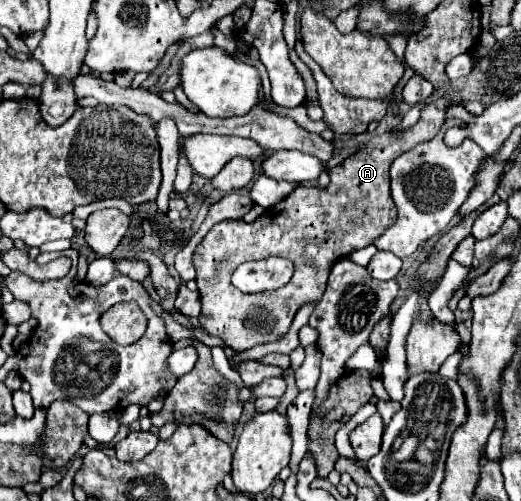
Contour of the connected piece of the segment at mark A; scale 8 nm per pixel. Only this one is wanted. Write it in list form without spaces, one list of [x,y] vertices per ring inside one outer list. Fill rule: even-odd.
[[[455,91],[453,93],[443,93],[431,105],[425,105],[421,109],[421,119],[413,127],[403,129],[403,131],[391,129],[387,133],[375,135],[361,151],[357,151],[353,157],[345,159],[343,165],[329,171],[331,183],[325,189],[317,189],[313,185],[299,185],[291,195],[281,199],[277,205],[269,207],[253,223],[245,223],[243,219],[231,219],[231,221],[217,223],[205,235],[205,239],[197,245],[197,249],[193,253],[193,267],[197,271],[195,281],[197,281],[197,287],[199,287],[199,295],[201,295],[201,315],[199,315],[201,327],[209,335],[221,337],[227,343],[227,347],[231,347],[233,351],[239,351],[239,353],[247,351],[255,345],[279,341],[289,331],[295,313],[303,305],[317,303],[319,297],[323,297],[327,277],[329,277],[329,271],[331,271],[333,263],[347,257],[355,249],[363,249],[363,247],[375,243],[375,239],[387,227],[391,227],[395,223],[395,203],[393,203],[391,191],[389,191],[389,165],[393,163],[393,159],[397,155],[413,149],[415,145],[419,145],[423,141],[433,139],[439,133],[441,125],[445,123],[445,111],[453,105],[459,105],[459,103],[461,103],[459,93],[455,93]],[[271,255],[287,257],[295,263],[295,273],[293,273],[291,281],[285,287],[281,287],[277,291],[261,291],[261,293],[247,295],[247,293],[241,293],[239,289],[235,289],[231,285],[231,275],[241,263],[267,259]]]

